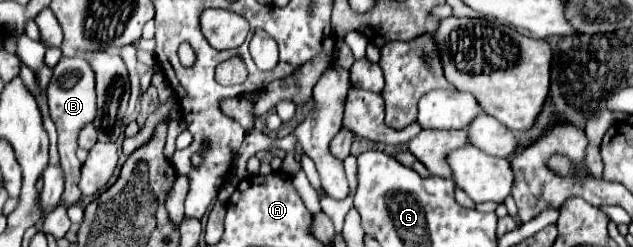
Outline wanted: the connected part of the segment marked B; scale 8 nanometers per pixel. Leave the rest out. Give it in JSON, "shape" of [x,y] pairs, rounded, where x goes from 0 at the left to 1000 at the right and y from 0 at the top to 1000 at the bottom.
{"shape":[[[122,223],[122,231],[100,231],[90,271],[84,279],[84,320],[74,352],[74,393],[77,393],[77,449],[81,449],[81,482],[90,514],[93,538],[93,636],[103,684],[103,781],[100,781],[100,814],[103,822],[118,822],[128,798],[125,773],[125,717],[128,717],[128,660],[118,628],[122,611],[122,555],[128,538],[128,522],[137,498],[147,498],[150,466],[153,466],[153,417],[150,417],[150,296],[144,287],[144,263],[137,255],[134,231]]]}

